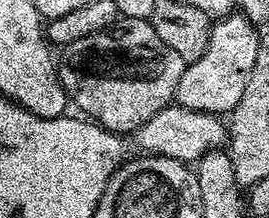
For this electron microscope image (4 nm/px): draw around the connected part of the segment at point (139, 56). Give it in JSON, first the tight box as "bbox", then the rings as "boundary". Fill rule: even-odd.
{"bbox":[58,19,186,134],"boundary":[[[121,19],[103,32],[67,45],[63,52],[58,71],[69,101],[75,107],[77,104],[87,119],[117,134],[138,131],[154,114],[169,107],[186,67],[147,19]]]}

